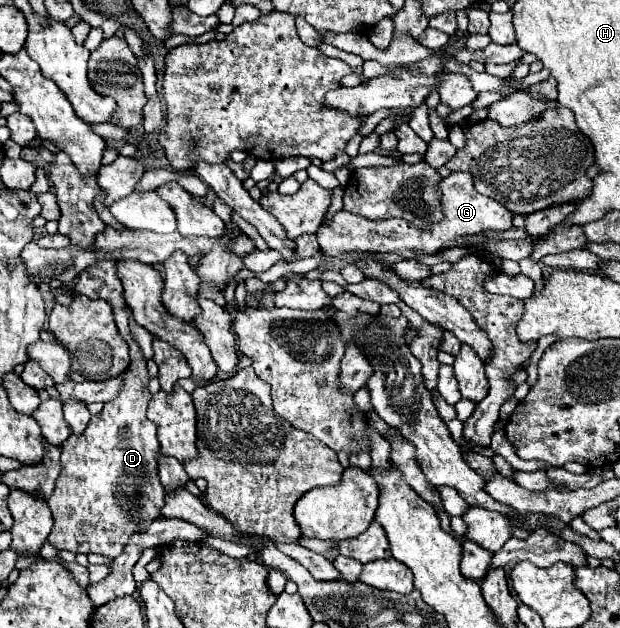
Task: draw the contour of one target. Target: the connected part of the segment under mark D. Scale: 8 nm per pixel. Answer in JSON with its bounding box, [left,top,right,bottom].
[47,260,165,558]

